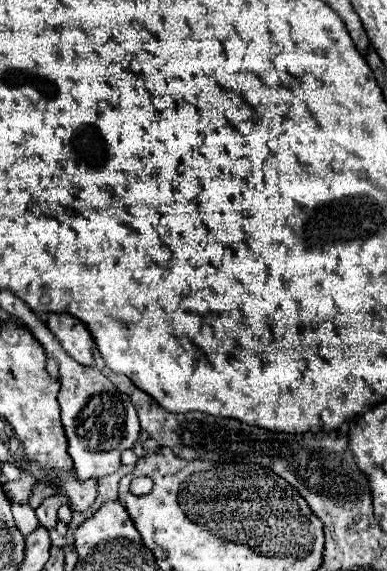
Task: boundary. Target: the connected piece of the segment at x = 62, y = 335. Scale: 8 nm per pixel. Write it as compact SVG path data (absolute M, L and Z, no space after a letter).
M49 313L47 327L55 333L61 347L81 365L93 365L93 337L87 327L71 315L65 313Z

